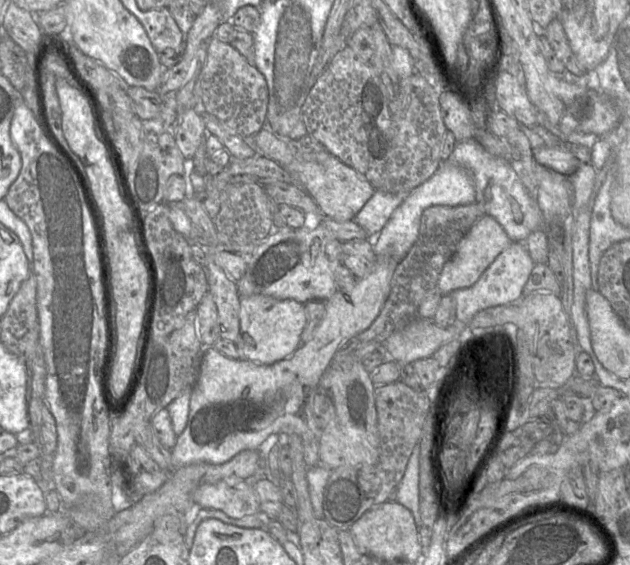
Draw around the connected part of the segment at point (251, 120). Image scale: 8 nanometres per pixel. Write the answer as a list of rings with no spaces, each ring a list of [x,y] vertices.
[[[211,37],[206,59],[194,90],[194,109],[218,118],[239,135],[251,137],[266,123],[268,87],[263,74],[234,47]]]

